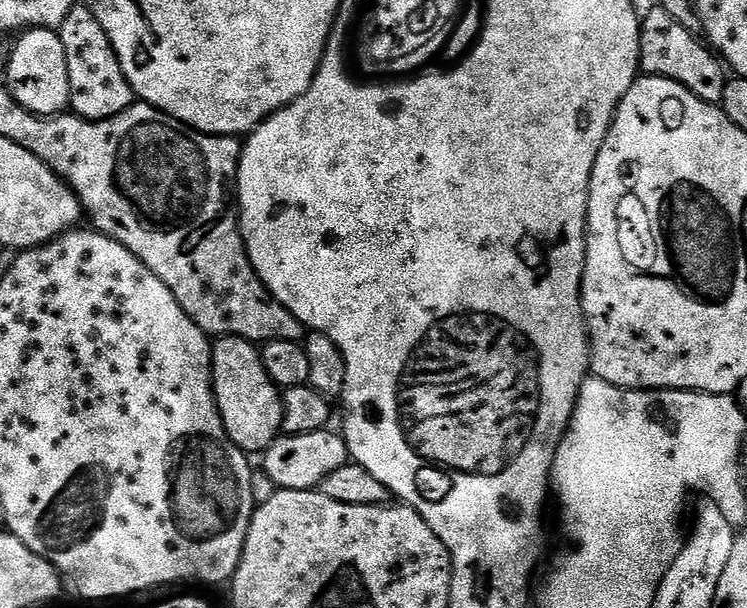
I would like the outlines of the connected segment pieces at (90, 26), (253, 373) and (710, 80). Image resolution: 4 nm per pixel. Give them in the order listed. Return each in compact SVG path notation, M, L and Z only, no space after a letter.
M83 6L70 10L58 29L66 50L66 62L70 70L70 108L84 120L109 120L134 103L134 93L122 66L118 62L116 48L110 42L106 30L98 18Z
M222 336L213 343L212 346L212 393L216 396L216 405L220 411L220 417L224 423L226 434L232 439L232 443L237 448L243 450L246 454L263 453L272 445L281 435L284 426L284 398L281 389L276 387L275 382L270 378L270 374L266 374L266 366L262 366L262 358L260 357L260 348L251 340L244 340L241 336Z
M653 6L648 13L645 11L640 21L640 72L645 76L670 78L674 82L686 86L686 90L693 92L702 102L711 104L720 103L722 90L729 81L729 77L724 76L726 68L721 57L701 37L690 34L681 23L675 21L664 8L659 6Z

